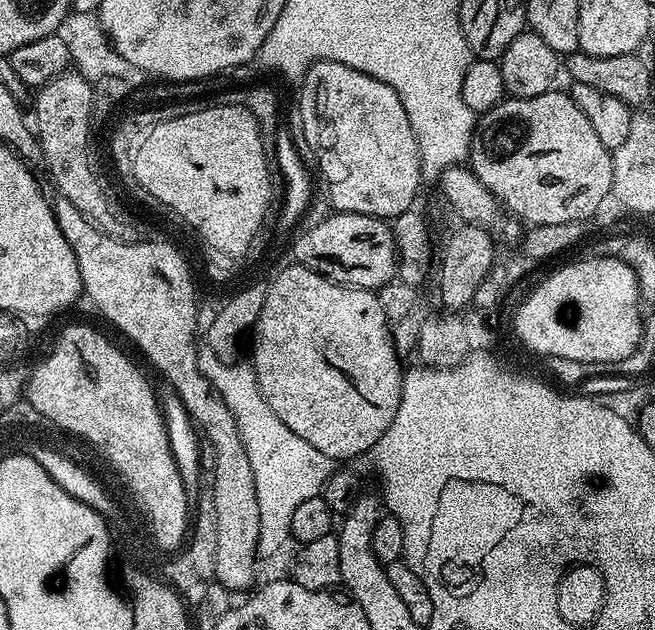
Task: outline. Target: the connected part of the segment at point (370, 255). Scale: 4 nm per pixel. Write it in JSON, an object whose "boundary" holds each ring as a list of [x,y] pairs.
{"boundary":[[[333,211],[333,216],[308,228],[292,244],[295,263],[327,276],[337,284],[349,284],[352,288],[379,290],[397,275],[396,243],[391,227],[383,219],[366,214]]]}

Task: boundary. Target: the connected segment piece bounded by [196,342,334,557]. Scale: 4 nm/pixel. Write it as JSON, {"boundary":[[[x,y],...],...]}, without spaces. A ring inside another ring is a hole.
{"boundary":[[[207,342],[196,349],[198,366],[202,374],[210,382],[222,402],[234,416],[238,424],[238,434],[242,434],[242,446],[246,450],[246,458],[250,458],[250,470],[254,470],[254,490],[258,494],[258,546],[257,553],[261,557],[276,556],[280,547],[290,540],[290,518],[294,518],[294,510],[306,498],[314,498],[324,491],[324,484],[334,471],[334,462],[322,450],[314,450],[306,438],[298,438],[270,406],[266,406],[266,398],[262,398],[256,372],[251,363],[229,362],[224,360]]]}

